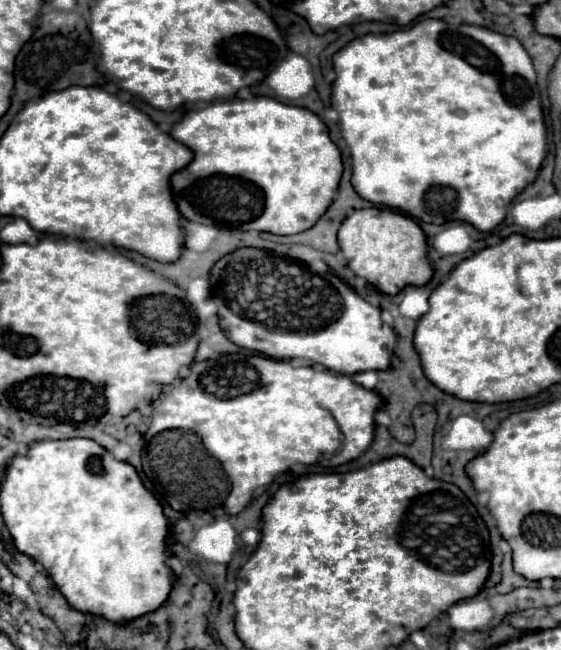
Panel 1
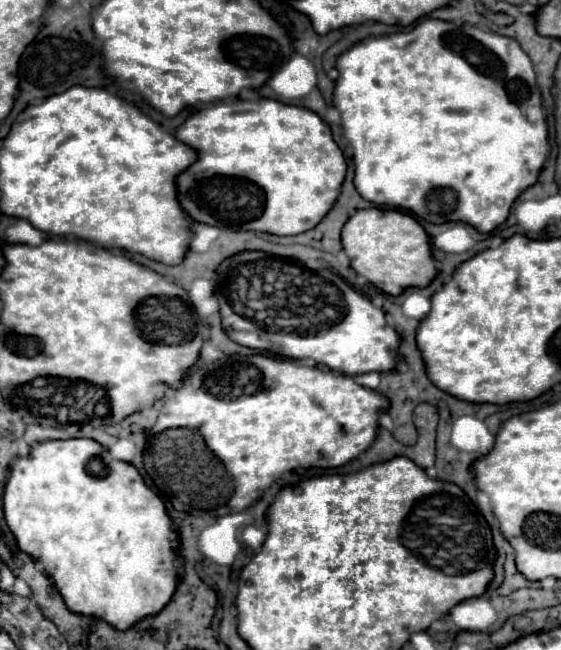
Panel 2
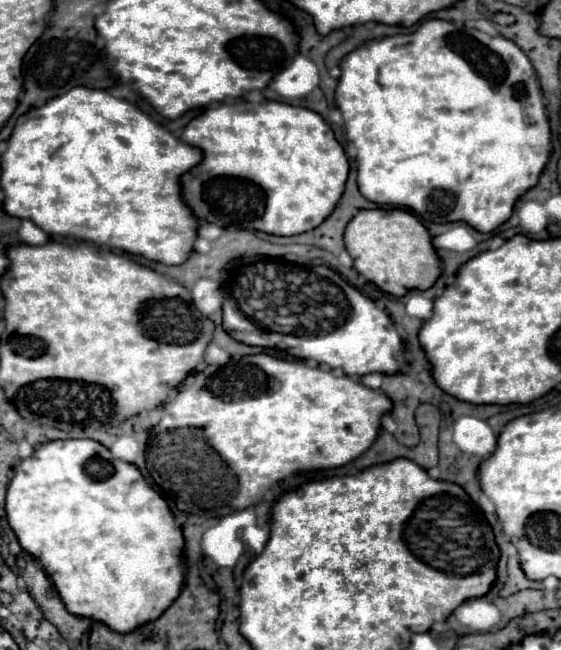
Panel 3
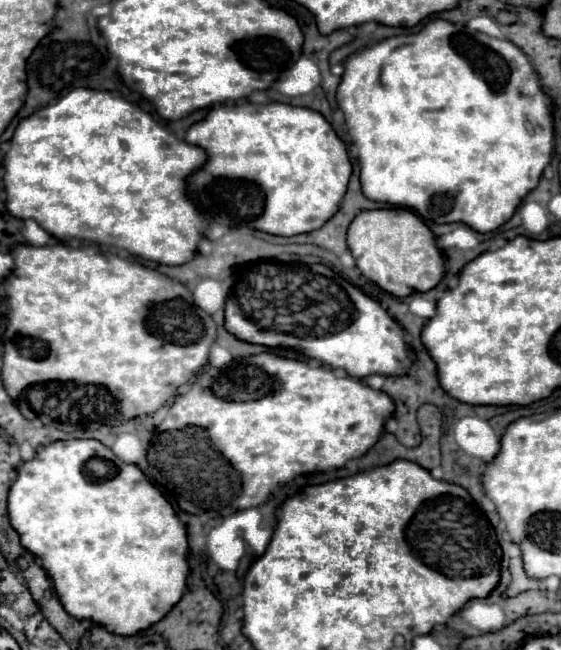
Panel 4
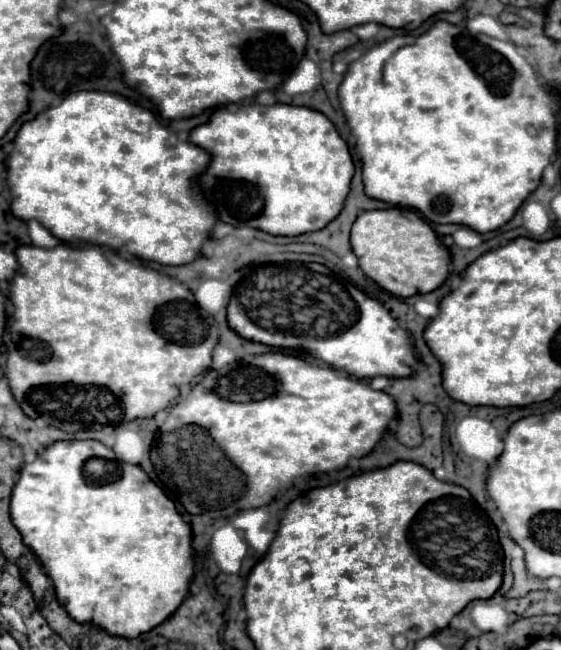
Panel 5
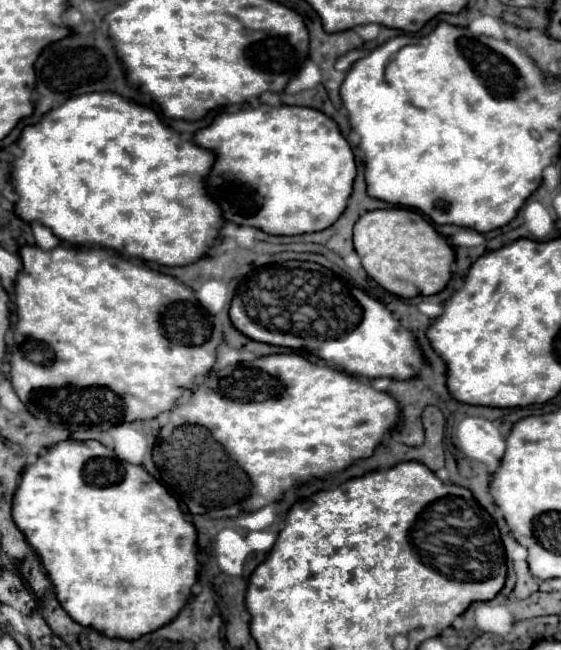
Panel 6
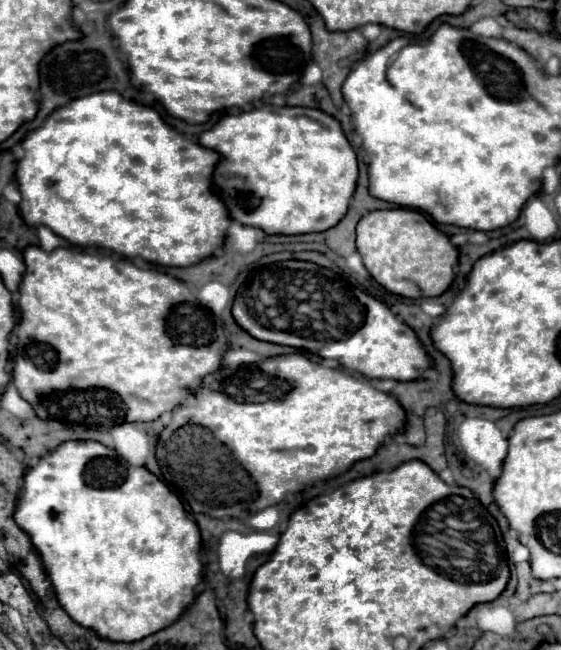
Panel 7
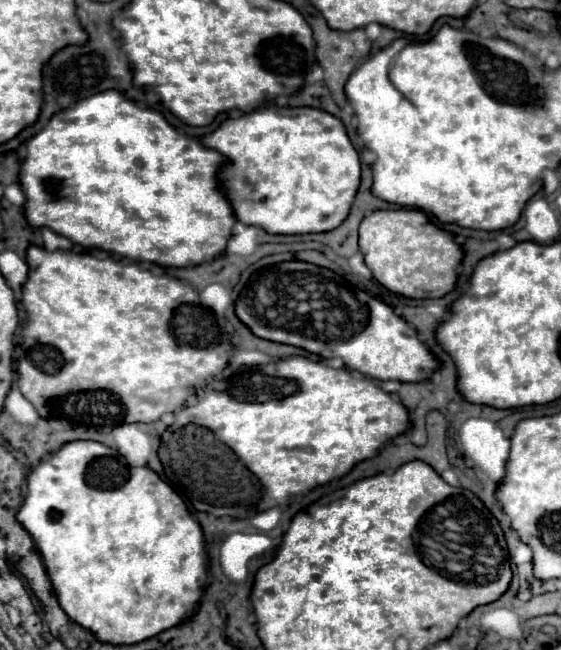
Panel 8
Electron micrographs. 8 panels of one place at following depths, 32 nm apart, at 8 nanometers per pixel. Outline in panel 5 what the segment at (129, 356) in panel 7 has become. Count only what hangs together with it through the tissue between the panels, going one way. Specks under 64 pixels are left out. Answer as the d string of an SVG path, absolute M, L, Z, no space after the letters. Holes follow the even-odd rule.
M58 244L54 248L36 248L36 246L18 246L14 250L14 256L18 260L18 276L10 280L8 284L8 292L10 292L10 302L14 306L14 318L12 324L8 328L10 340L6 346L6 370L4 376L8 380L10 392L16 398L18 404L22 404L22 412L38 422L44 422L48 426L60 428L68 434L76 434L78 430L84 428L86 430L102 430L106 426L118 426L136 418L150 418L154 416L158 410L168 408L174 398L178 398L180 394L178 388L186 386L194 380L194 376L200 376L210 364L212 364L212 348L214 342L206 342L208 336L208 324L204 322L202 314L198 312L198 306L194 302L192 292L188 290L188 286L184 286L182 282L164 276L156 270L144 268L144 266L136 266L130 260L120 258L114 252L102 250L100 246L84 246L84 248L72 248L66 244Z

